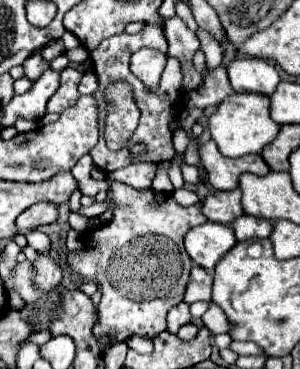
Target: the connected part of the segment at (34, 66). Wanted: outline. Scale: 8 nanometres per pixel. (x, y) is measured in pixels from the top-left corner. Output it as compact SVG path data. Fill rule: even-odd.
M37 51L37 53L33 53L29 59L25 59L23 67L25 67L25 77L29 77L31 81L37 81L37 77L39 77L45 69L49 69L49 61L45 61L45 59L41 57L41 53Z

